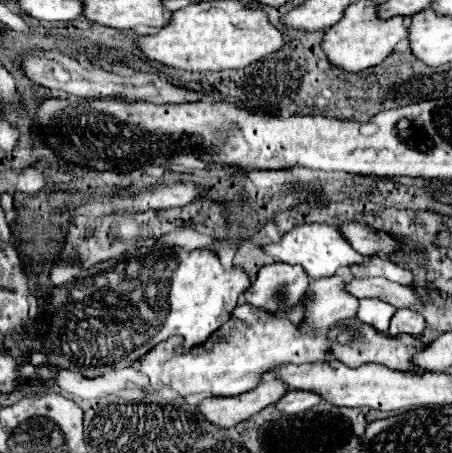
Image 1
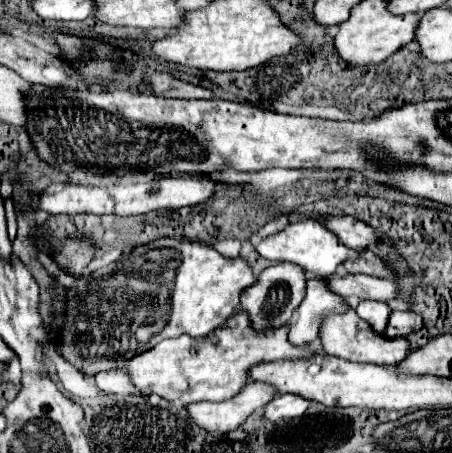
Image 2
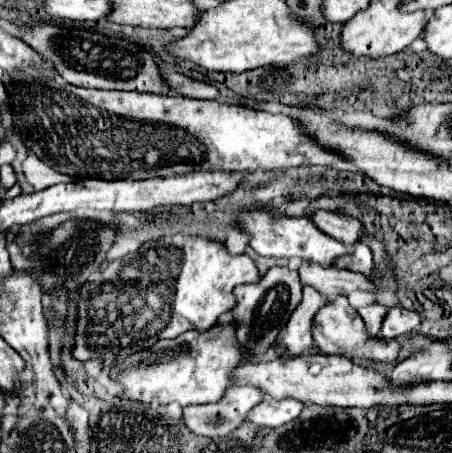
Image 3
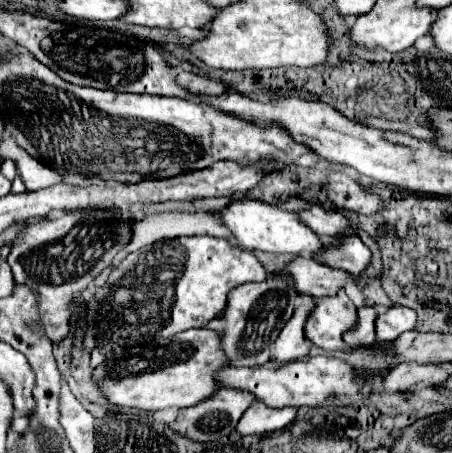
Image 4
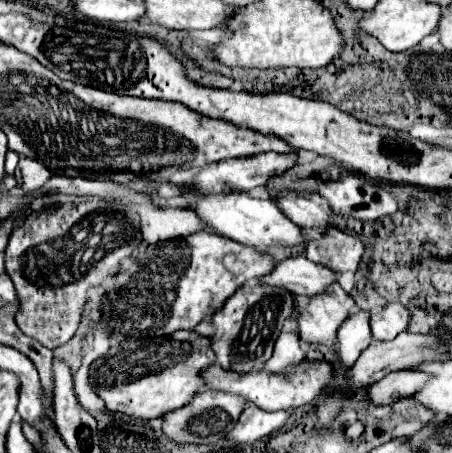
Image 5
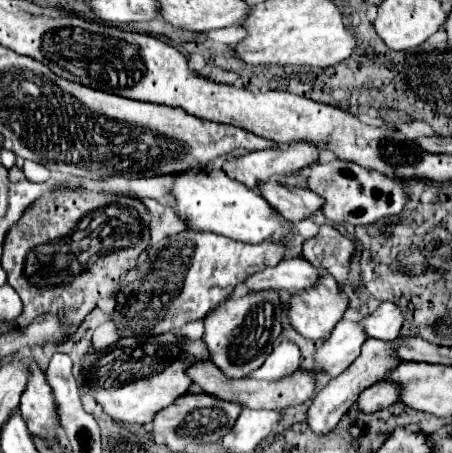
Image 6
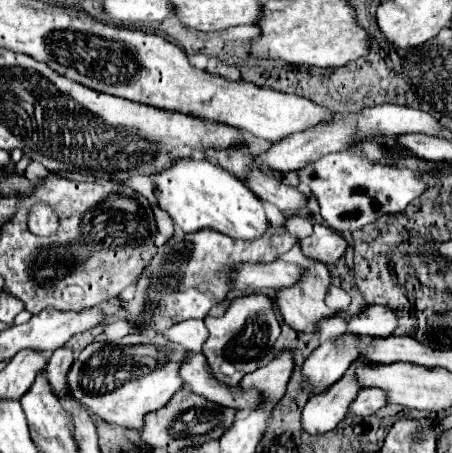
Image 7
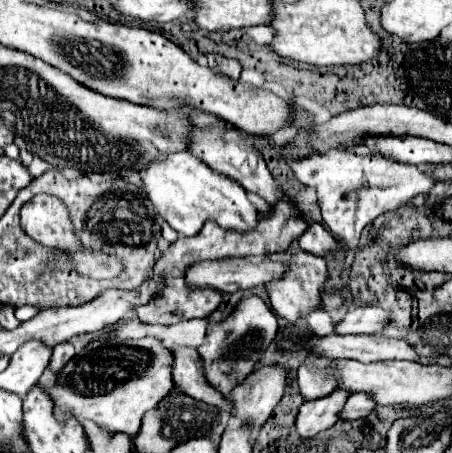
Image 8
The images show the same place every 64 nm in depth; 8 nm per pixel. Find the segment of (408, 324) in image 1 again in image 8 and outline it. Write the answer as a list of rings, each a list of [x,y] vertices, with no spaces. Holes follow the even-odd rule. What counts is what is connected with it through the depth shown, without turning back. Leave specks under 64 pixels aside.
[[[378,306],[350,308],[340,324],[336,324],[336,334],[376,334],[388,322],[388,314]]]

